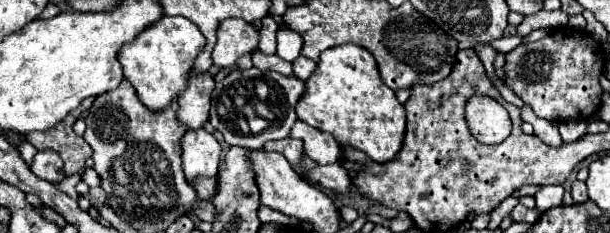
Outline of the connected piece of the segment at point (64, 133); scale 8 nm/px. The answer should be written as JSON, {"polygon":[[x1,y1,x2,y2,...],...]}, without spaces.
{"polygon":[[81,107,71,111,61,123,57,123,49,131,35,131,33,135,27,135,25,139,33,143,39,151,53,149,63,159,63,173,65,177,71,175,83,175,85,173,85,161,91,157,91,147,85,143,83,137,79,137,73,131,73,123,81,115]]}

